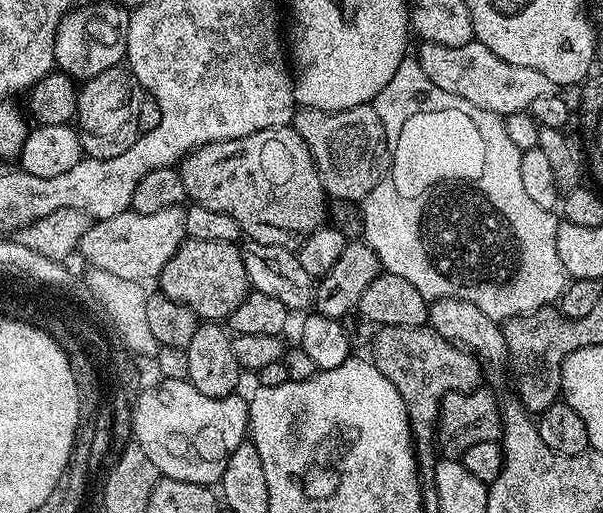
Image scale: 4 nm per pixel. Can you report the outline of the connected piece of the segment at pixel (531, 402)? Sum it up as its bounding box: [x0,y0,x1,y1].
[501,306,587,414]

